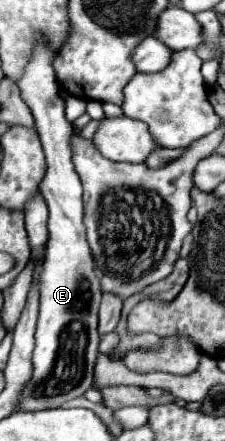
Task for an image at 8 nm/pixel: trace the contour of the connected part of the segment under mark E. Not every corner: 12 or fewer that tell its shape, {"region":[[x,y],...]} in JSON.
{"region":[[39,45],[21,95],[47,157],[33,373],[17,411],[93,383],[101,303],[73,127]]}

